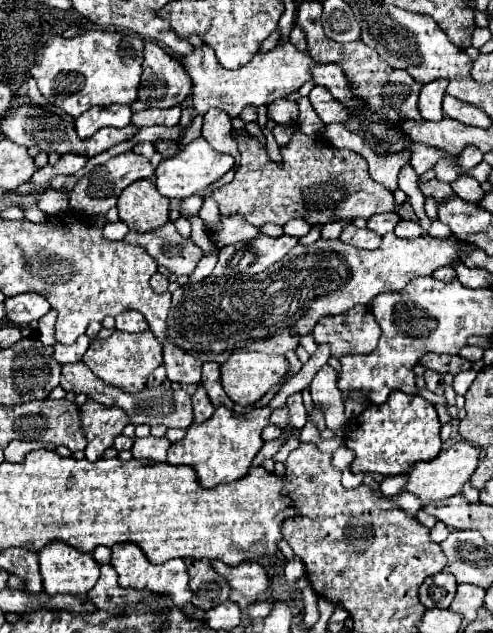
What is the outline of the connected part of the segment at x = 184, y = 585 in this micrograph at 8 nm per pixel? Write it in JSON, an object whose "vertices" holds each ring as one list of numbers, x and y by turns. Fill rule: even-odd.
{"vertices":[[116,543,112,547,112,567,118,573,118,585,122,587,134,587,134,589,150,589,156,593,168,595,176,607,182,607,184,603,190,601,190,591,188,591,188,571,182,559,172,559,162,565,154,565,146,559,144,551,138,549,134,543]]}

